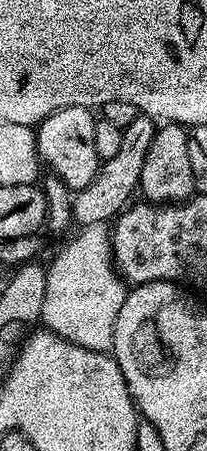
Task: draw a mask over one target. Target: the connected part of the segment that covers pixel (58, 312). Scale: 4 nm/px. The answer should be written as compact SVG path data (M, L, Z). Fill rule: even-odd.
M102 222L84 226L72 242L67 242L55 254L55 259L46 267L45 296L41 322L57 336L68 338L77 346L110 344L113 340L113 324L119 306L125 304L128 283L124 282L111 253L111 231Z

